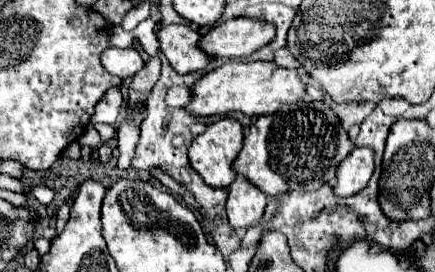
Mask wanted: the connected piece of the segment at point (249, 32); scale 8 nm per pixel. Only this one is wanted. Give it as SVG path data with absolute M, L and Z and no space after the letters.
M237 17L201 35L199 49L203 49L203 53L207 53L209 57L239 59L267 45L273 37L275 27L271 23Z

